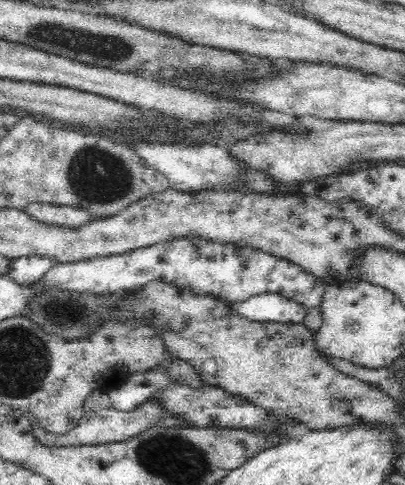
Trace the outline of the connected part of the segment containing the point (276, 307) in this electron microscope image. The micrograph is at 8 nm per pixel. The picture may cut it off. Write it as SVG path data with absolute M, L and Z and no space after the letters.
M261 294L231 306L230 311L249 321L301 324L306 316L302 305L279 294Z

